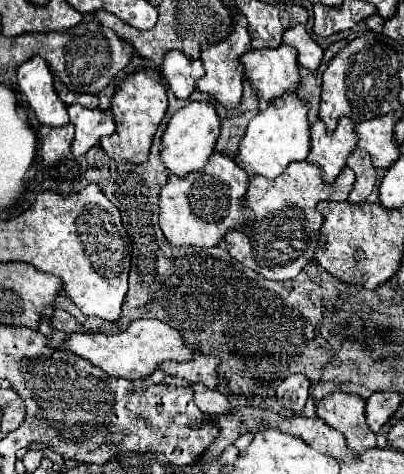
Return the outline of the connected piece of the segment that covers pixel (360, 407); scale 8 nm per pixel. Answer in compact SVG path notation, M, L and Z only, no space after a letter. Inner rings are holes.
M335 391L335 395L327 395L323 399L319 399L317 407L317 417L321 417L329 427L341 431L347 439L347 445L353 453L363 453L369 447L375 447L375 433L367 427L365 421L365 399L359 399L359 395L347 395L347 393L339 393Z

